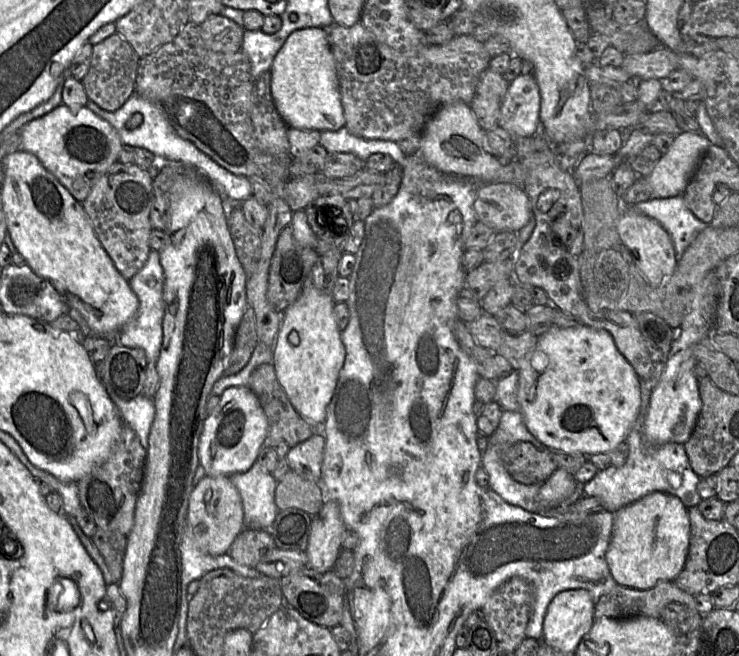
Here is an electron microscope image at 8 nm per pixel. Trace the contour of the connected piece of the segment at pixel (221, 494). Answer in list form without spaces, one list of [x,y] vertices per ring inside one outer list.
[[[205,475],[189,497],[187,523],[197,546],[210,555],[228,552],[244,527],[244,509],[238,489],[226,475]]]

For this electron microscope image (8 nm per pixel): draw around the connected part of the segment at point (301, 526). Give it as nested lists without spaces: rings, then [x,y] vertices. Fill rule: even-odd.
[[[300,509],[278,510],[276,519],[268,531],[278,548],[306,551],[312,519],[312,515]]]

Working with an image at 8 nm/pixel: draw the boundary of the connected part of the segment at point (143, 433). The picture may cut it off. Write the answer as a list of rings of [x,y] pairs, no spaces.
[[[143,393],[130,400],[114,401],[123,423],[130,426],[143,448],[149,447],[149,434],[155,418],[155,403],[153,398]]]

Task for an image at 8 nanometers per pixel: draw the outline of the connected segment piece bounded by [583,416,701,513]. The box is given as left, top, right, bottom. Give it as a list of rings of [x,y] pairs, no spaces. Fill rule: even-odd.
[[[639,416],[625,442],[629,448],[625,464],[599,470],[592,480],[583,485],[585,495],[601,499],[604,509],[612,513],[653,492],[676,496],[687,508],[699,504],[701,498],[697,485],[701,477],[692,469],[682,444],[669,442],[659,446],[650,445],[645,439],[643,421],[639,419]]]

